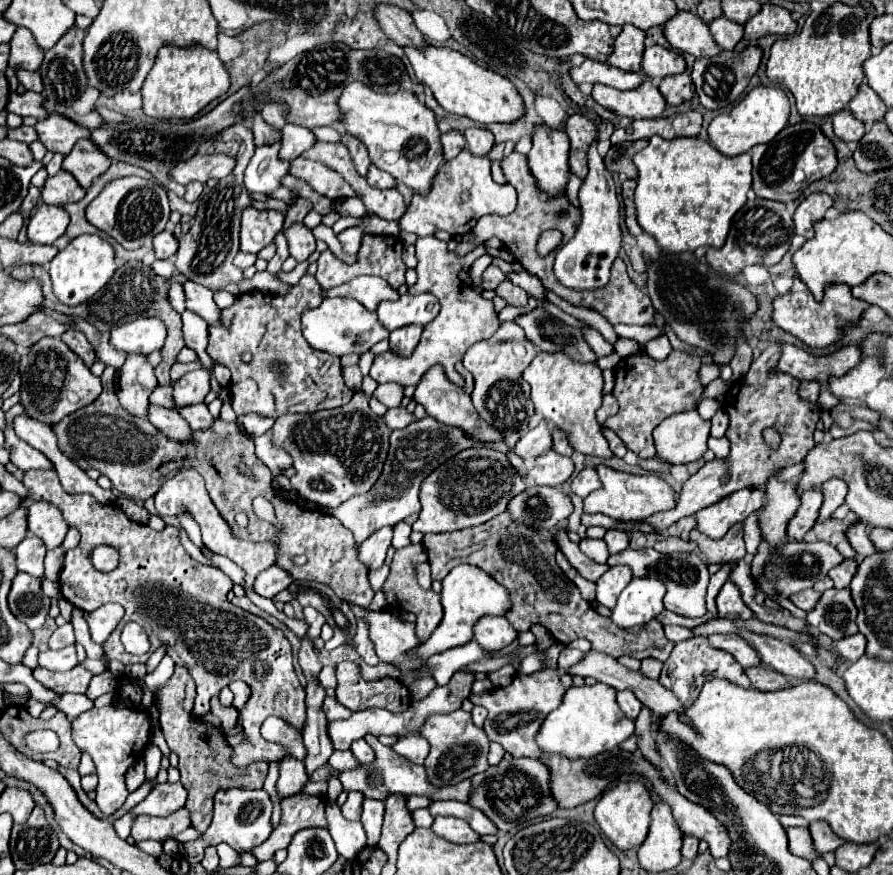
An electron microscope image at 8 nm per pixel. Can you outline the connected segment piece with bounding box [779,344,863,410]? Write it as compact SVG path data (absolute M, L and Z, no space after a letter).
M781 344L781 350L783 350L783 356L779 360L779 370L795 376L799 380L819 382L821 384L819 404L821 404L821 408L827 408L827 410L835 408L839 404L839 398L835 394L831 394L831 390L829 390L829 378L845 376L863 358L859 346L847 346L829 356L815 356L797 346L791 346L791 344Z

